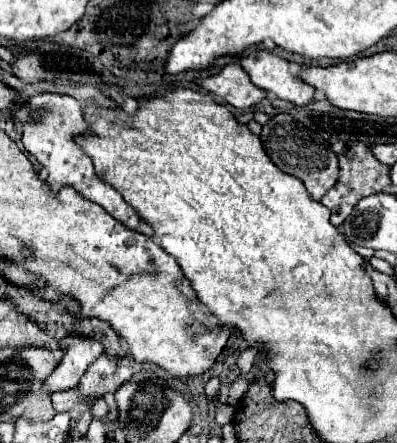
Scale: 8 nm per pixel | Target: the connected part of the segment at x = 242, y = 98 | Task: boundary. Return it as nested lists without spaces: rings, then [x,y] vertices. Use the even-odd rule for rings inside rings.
[[[228,64],[220,74],[198,80],[198,84],[240,110],[252,108],[268,96],[264,90],[252,84],[248,72],[240,64]]]

